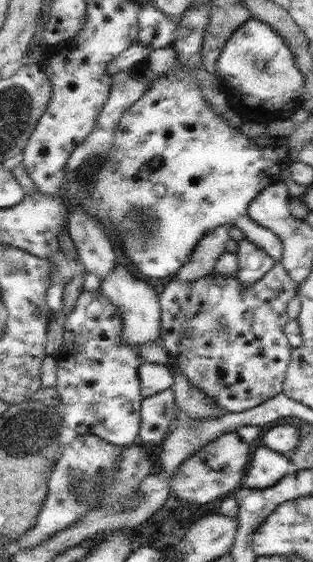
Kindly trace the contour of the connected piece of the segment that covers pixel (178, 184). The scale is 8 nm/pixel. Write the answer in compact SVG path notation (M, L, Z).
M175 52L175 59L177 59L177 72L175 72L175 75L171 74L171 76L163 76L163 78L158 77L155 79L150 85L150 88L145 92L145 95L135 101L130 109L127 109L127 112L123 115L122 121L119 123L117 131L115 131L113 145L111 145L111 149L106 152L106 157L103 157L100 161L101 167L98 168L97 175L93 176L94 184L91 185L94 185L94 188L88 191L86 185L89 184L79 184L73 181L72 185L69 187L69 196L71 196L71 199L69 199L69 203L67 204L81 204L81 206L93 216L93 220L101 225L105 236L109 237L110 232L117 233L121 241L121 245L119 246L122 246L124 251L127 252L127 256L129 256L133 264L137 266L137 269L145 277L161 279L173 275L173 273L177 273L179 268L191 258L191 254L197 243L199 243L199 240L203 239L203 236L212 229L225 224L241 229L251 243L254 243L259 249L263 249L263 251L267 252L275 262L281 262L283 246L279 236L273 233L269 228L263 227L256 221L253 221L253 219L249 217L248 207L262 189L279 181L279 172L282 168L290 164L290 158L280 157L277 150L267 150L263 147L259 148L255 142L255 138L243 134L240 127L231 125L233 120L228 121L227 119L223 119L221 115L214 113L211 105L205 100L205 94L203 94L201 85L199 85L197 73L193 73L193 70L191 70L189 66L185 66L183 62L179 61L177 52Z

